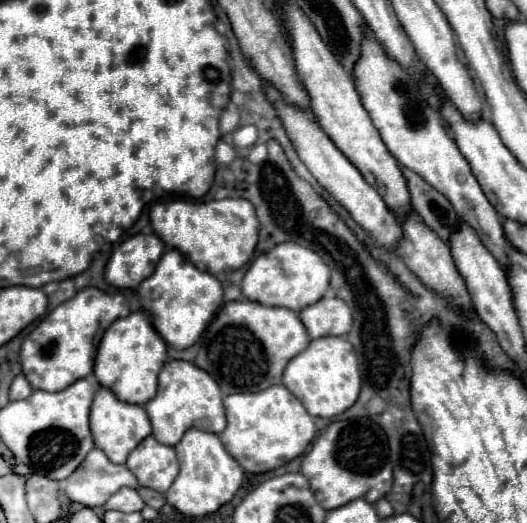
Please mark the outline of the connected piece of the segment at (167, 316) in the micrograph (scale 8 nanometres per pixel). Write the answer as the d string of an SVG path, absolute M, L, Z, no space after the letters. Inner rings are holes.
M176 249L162 255L156 271L144 283L140 283L136 295L140 299L140 309L148 311L152 317L152 325L156 327L158 335L174 349L192 347L222 305L220 281L214 275L192 267L192 263L188 263Z

